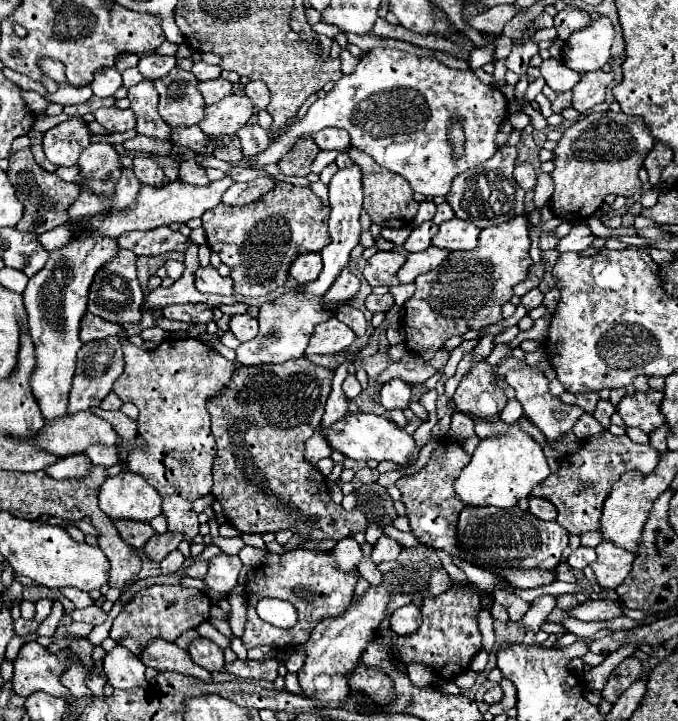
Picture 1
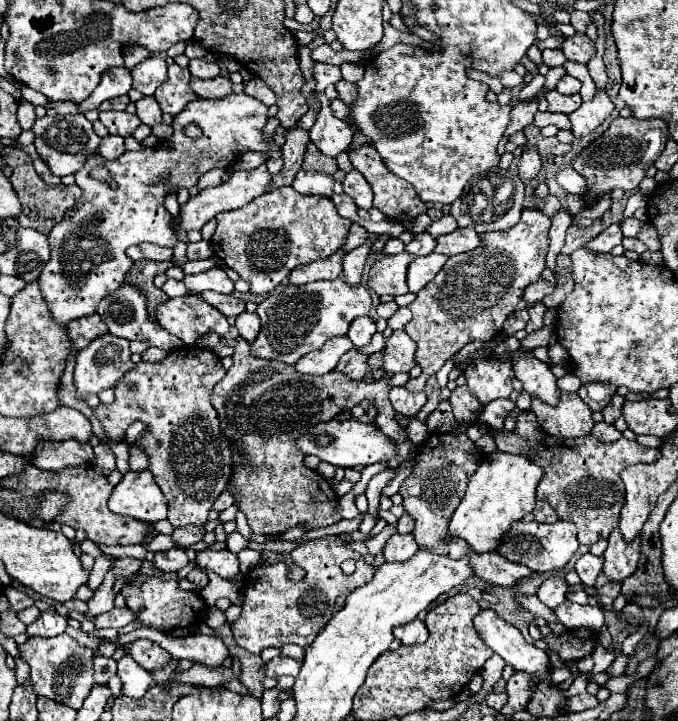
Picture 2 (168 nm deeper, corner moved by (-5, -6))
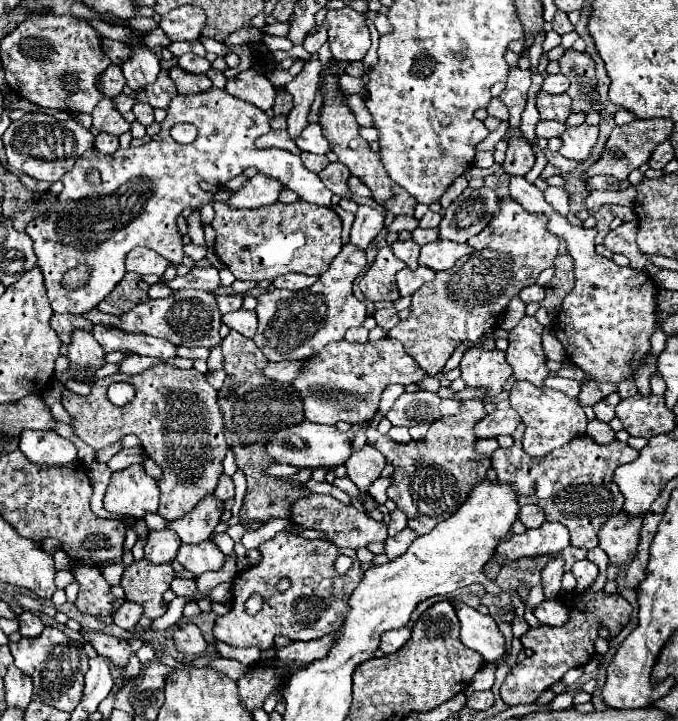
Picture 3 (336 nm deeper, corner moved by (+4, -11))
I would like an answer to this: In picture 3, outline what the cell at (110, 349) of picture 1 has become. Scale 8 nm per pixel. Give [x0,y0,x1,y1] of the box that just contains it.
[68,329,104,381]

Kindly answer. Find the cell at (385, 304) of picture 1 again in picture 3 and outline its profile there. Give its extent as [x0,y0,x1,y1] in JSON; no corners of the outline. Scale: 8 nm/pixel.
[374,307,400,331]

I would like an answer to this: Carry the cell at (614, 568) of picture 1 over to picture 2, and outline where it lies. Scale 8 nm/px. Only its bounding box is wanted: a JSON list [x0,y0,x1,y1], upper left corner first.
[603,528,639,582]

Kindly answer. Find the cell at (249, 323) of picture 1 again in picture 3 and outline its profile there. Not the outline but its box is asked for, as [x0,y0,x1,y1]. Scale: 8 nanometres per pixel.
[222,309,258,337]

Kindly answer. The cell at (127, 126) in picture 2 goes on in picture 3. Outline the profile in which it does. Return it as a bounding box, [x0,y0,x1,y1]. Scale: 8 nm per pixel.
[92,97,130,135]

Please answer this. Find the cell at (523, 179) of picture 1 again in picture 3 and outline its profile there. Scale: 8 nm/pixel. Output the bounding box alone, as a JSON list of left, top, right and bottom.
[502,135,534,175]

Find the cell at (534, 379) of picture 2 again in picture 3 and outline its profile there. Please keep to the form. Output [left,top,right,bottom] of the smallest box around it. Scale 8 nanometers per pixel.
[506,317,548,385]

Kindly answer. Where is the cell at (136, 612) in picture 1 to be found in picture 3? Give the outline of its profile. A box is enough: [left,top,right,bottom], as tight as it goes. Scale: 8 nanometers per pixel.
[120,559,176,619]

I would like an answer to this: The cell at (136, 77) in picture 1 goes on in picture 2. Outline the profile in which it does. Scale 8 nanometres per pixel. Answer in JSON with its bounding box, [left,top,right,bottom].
[131,58,167,96]

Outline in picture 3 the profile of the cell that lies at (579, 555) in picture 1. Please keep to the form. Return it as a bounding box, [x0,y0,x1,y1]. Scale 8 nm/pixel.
[572,559,598,591]

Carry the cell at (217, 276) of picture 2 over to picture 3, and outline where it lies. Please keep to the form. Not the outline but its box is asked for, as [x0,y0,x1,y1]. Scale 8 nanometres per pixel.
[164,267,220,291]

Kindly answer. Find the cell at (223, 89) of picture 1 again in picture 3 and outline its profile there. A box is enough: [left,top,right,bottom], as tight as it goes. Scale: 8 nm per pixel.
[170,65,212,95]

